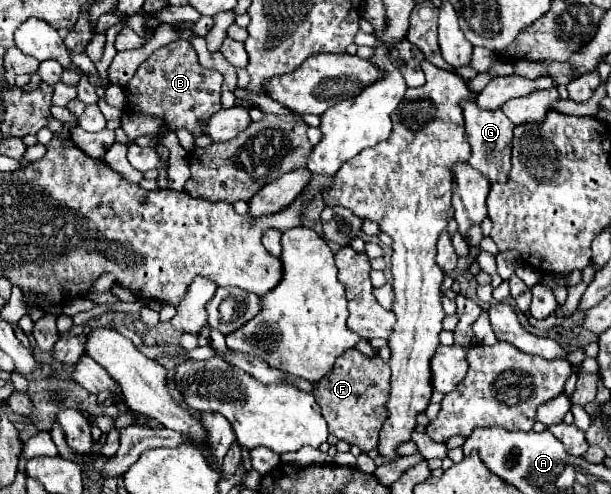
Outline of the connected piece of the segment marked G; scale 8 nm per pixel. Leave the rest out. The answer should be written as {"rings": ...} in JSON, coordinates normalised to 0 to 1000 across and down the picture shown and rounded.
{"rings":[[[776,190],[773,202],[756,206],[759,223],[759,243],[763,243],[763,275],[773,296],[773,316],[769,316],[769,336],[776,336],[782,348],[789,348],[802,372],[809,368],[828,368],[831,348],[835,348],[835,308],[838,308],[838,263],[841,251],[828,239],[822,223],[789,223],[779,215]]]}

